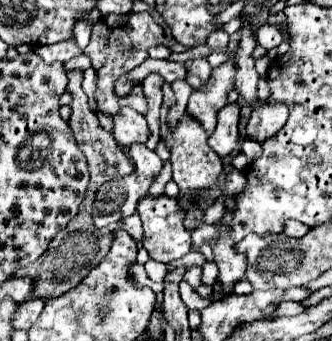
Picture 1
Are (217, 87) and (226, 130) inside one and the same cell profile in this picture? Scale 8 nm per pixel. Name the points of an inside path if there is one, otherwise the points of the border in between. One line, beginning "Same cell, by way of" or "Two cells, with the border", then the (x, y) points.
Two cells, with the border (210, 134), (215, 130), (218, 112), (223, 107), (225, 107), (226, 104), (228, 104)

